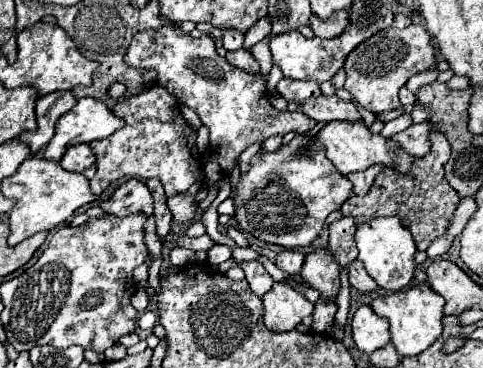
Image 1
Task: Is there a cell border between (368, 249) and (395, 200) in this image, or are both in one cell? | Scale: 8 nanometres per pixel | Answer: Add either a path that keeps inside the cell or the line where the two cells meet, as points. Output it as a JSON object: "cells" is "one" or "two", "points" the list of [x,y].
{"cells":"two","points":[[357,225],[366,224],[373,218],[397,216],[401,220],[401,224],[408,231],[411,231],[418,250]]}

